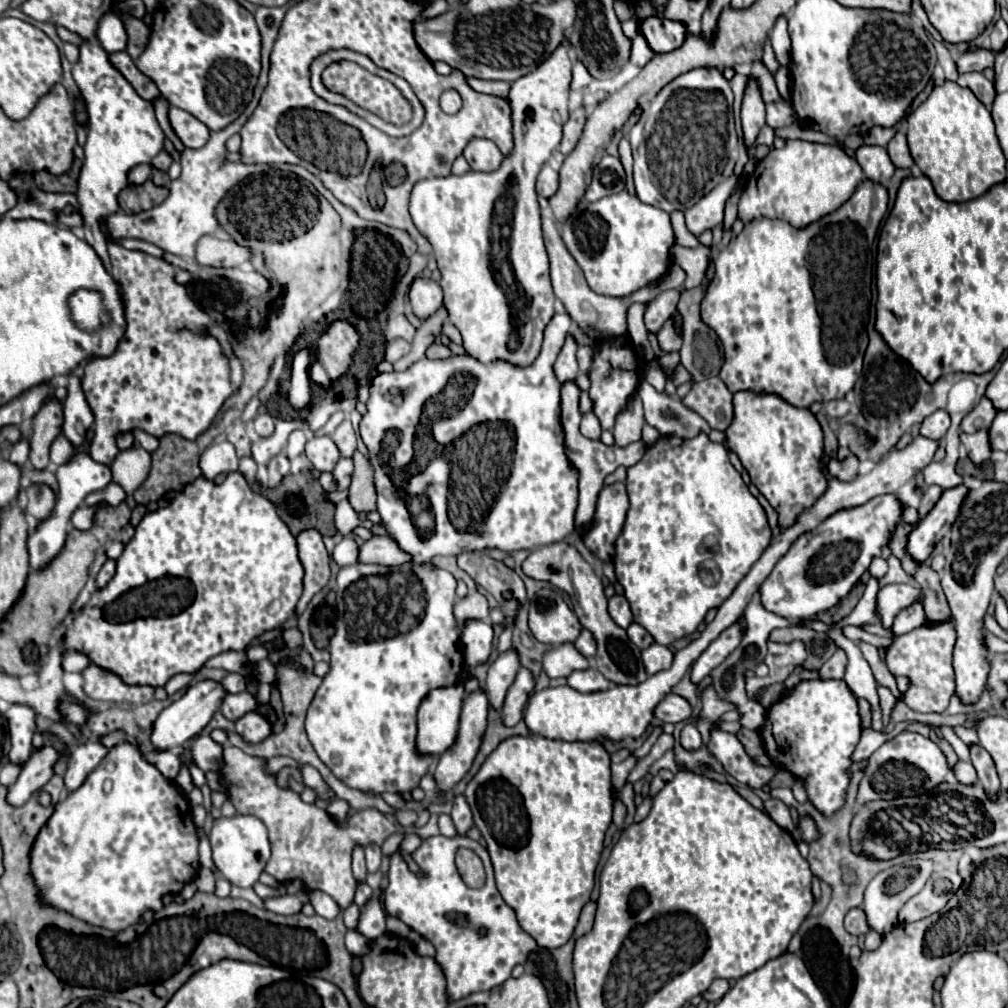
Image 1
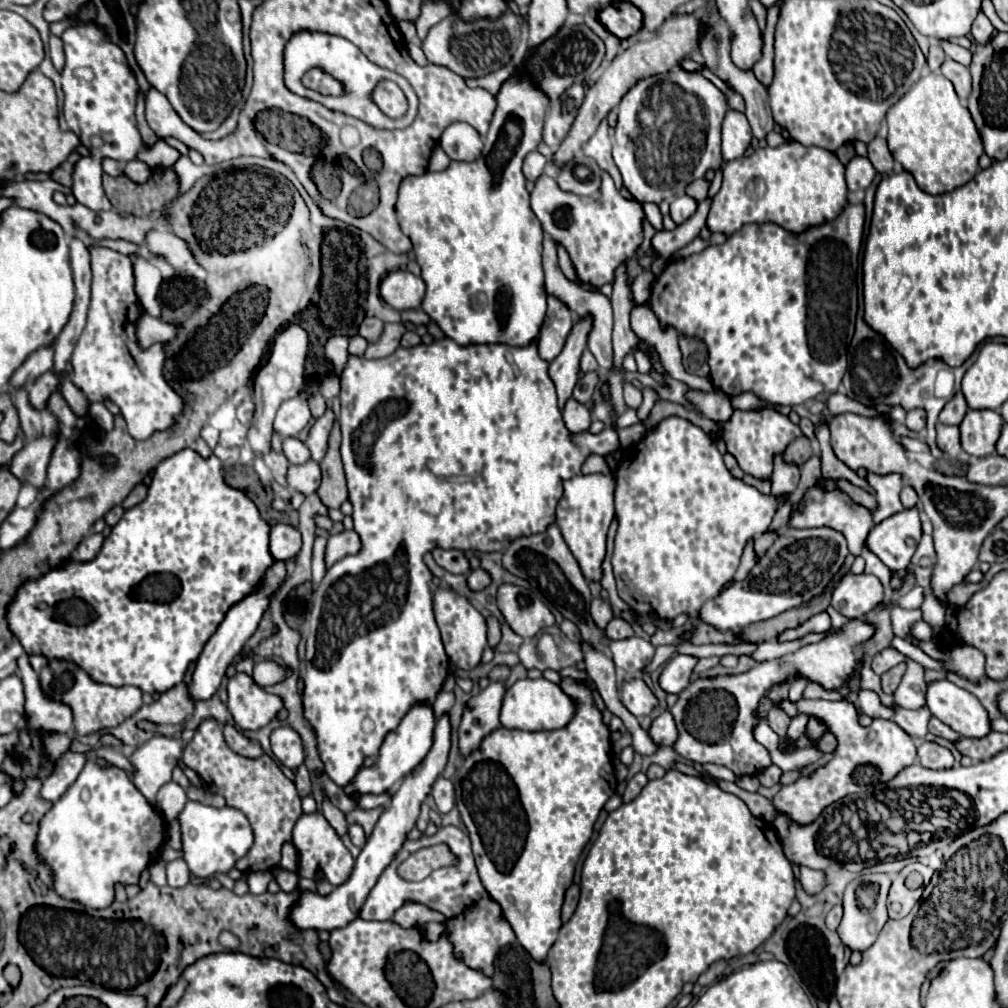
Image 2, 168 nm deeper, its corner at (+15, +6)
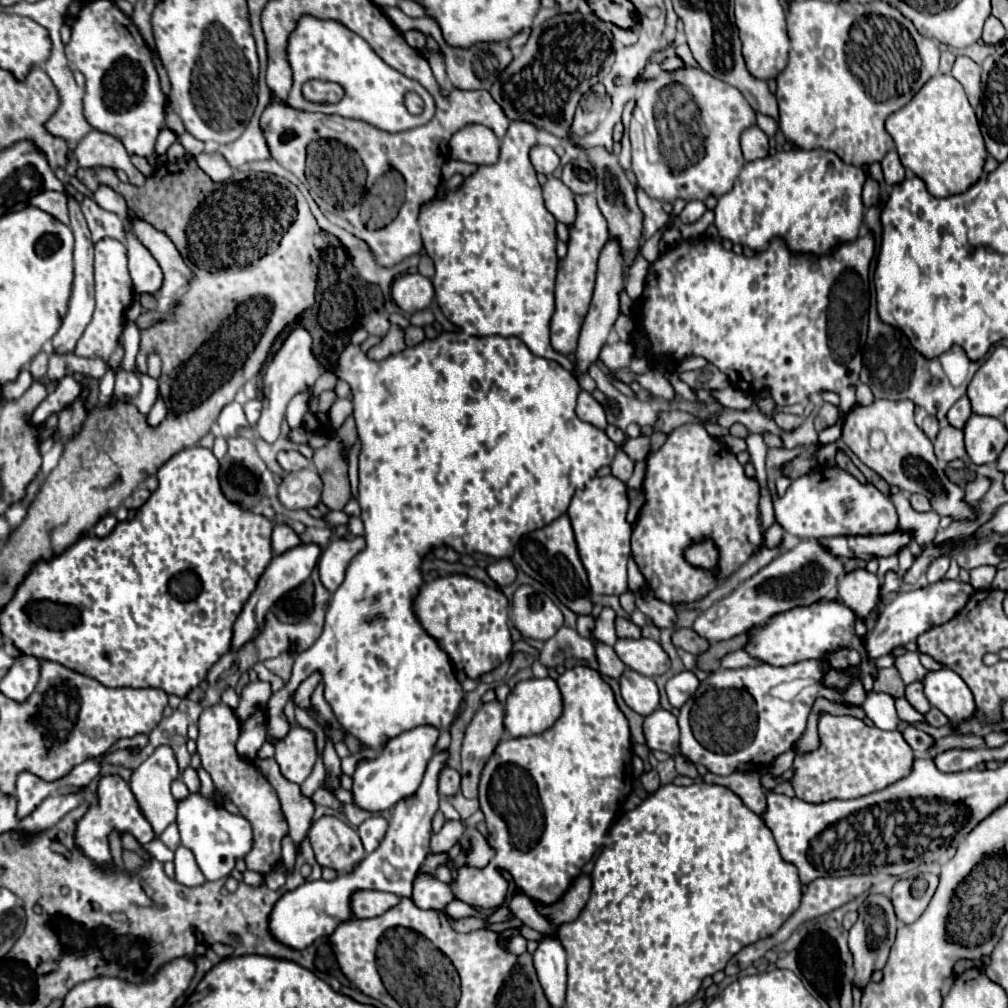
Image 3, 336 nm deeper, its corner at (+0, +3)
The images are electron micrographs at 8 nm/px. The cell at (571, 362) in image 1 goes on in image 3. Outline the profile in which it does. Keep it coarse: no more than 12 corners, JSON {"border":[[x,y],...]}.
{"border":[[577,195],[559,259],[551,345],[577,349],[609,239],[595,195]]}

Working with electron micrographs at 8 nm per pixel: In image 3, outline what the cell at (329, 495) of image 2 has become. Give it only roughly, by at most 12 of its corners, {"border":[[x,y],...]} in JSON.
{"border":[[355,421],[313,455],[323,481],[321,503],[341,511],[351,499],[347,453],[357,439]]}

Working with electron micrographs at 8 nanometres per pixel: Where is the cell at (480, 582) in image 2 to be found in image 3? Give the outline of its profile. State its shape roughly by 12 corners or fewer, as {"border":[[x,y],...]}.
{"border":[[499,559],[487,567],[501,587],[511,585],[517,569],[511,559]]}

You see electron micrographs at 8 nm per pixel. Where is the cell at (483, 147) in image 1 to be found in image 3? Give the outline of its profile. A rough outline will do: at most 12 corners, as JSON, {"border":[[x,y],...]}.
{"border":[[467,125],[449,141],[451,157],[475,165],[499,159],[499,139]]}

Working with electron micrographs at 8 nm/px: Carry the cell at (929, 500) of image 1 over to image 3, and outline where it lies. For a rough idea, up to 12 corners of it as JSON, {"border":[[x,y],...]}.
{"border":[[915,493],[909,503],[915,511],[931,511],[925,495]]}

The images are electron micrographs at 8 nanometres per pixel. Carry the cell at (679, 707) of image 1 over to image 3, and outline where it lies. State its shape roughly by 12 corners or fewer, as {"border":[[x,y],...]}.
{"border":[[627,667],[619,677],[623,701],[639,715],[659,707],[651,677]]}

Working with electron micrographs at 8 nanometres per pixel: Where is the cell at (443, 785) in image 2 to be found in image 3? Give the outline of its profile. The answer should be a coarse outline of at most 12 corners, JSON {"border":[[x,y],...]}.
{"border":[[445,765],[439,773],[439,795],[459,791],[459,773]]}

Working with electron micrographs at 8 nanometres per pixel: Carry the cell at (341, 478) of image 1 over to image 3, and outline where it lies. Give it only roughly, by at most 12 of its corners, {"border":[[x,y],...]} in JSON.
{"border":[[315,469],[289,473],[277,485],[287,509],[309,509],[321,499]]}

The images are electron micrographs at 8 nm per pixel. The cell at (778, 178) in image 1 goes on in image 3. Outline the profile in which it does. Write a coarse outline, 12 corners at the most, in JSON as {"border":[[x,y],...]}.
{"border":[[825,149],[745,163],[721,239],[829,255],[857,239],[867,175]]}

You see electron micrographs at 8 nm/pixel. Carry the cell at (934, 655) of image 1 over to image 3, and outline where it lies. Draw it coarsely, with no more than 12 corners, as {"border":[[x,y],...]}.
{"border":[[921,681],[905,685],[905,699],[923,715],[931,709]]}

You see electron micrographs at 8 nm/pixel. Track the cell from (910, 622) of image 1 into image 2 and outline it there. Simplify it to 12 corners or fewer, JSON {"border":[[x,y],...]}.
{"border":[[918,508],[870,530],[866,546],[892,570],[892,590],[918,548]]}

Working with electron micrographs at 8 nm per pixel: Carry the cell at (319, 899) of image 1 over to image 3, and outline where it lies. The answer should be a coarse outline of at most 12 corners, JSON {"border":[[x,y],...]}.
{"border":[[289,835],[283,837],[281,853],[285,869],[293,869],[295,845]]}

